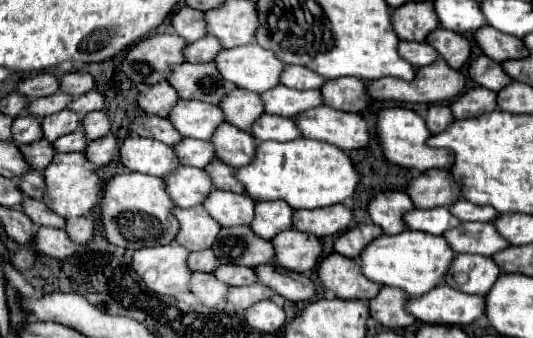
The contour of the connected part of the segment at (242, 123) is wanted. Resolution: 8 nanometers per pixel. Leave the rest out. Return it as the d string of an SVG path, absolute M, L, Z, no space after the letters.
M233 89L231 93L227 93L227 97L219 101L219 109L223 111L227 123L243 131L247 131L253 121L263 115L263 103L259 101L259 95L243 89Z

